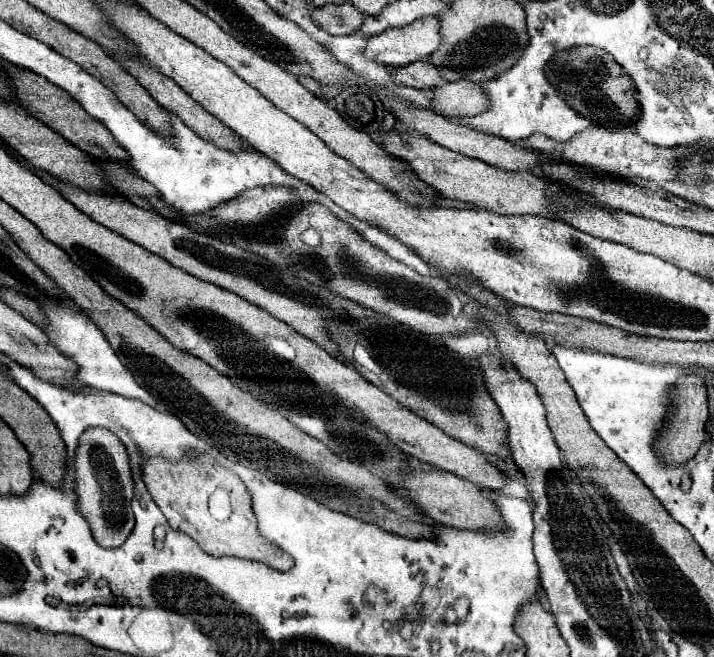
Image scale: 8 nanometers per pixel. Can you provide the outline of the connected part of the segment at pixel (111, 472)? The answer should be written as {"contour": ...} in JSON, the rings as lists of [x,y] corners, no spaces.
{"contour":[[[90,427],[78,439],[74,471],[76,471],[74,491],[78,495],[76,507],[90,523],[92,537],[100,547],[106,549],[120,547],[134,529],[132,513],[134,479],[126,447],[122,445],[122,441],[118,441],[118,437],[112,431],[104,427]]]}

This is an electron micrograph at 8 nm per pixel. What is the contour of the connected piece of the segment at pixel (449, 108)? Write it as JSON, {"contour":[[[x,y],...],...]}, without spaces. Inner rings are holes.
{"contour":[[[468,81],[444,83],[432,89],[432,111],[444,117],[478,115],[486,109],[486,97],[480,85]]]}

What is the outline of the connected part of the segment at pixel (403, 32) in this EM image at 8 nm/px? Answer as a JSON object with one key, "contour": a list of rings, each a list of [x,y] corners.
{"contour":[[[422,17],[410,25],[386,29],[368,37],[364,55],[386,67],[400,67],[426,59],[440,45],[438,17]]]}

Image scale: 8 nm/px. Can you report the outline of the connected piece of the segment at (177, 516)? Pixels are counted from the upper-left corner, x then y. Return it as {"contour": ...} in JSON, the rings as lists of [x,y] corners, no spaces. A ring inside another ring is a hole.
{"contour":[[[156,457],[152,461],[146,461],[142,471],[144,483],[154,503],[168,519],[168,525],[190,535],[208,555],[254,559],[278,571],[288,571],[294,565],[292,557],[288,557],[288,561],[282,561],[282,557],[276,555],[276,547],[260,537],[244,483],[230,469],[216,465],[210,457],[184,459],[176,465],[170,465],[170,461]]]}

